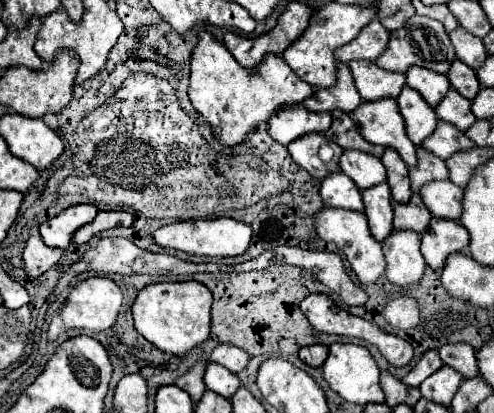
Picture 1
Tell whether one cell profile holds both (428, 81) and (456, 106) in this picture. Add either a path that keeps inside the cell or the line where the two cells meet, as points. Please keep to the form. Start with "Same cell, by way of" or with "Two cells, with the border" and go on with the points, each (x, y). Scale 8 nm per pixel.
Two cells, with the border (434, 109), (442, 101), (442, 98), (444, 98), (444, 96), (446, 96), (446, 94), (451, 90), (451, 88)

